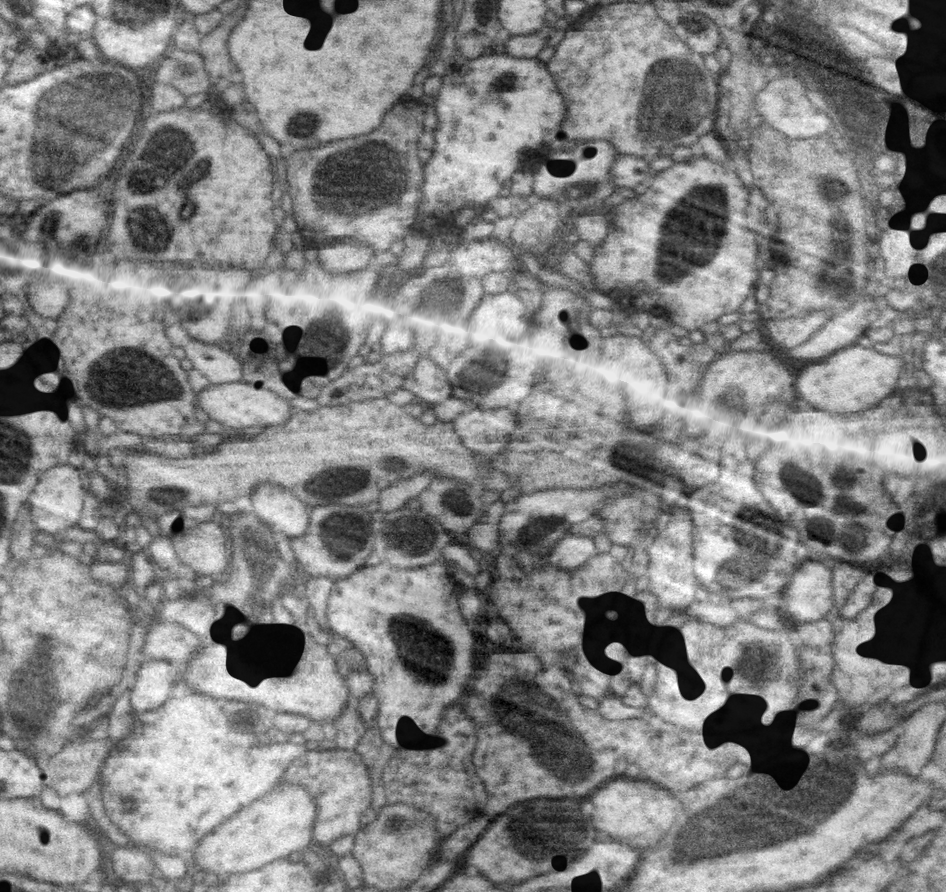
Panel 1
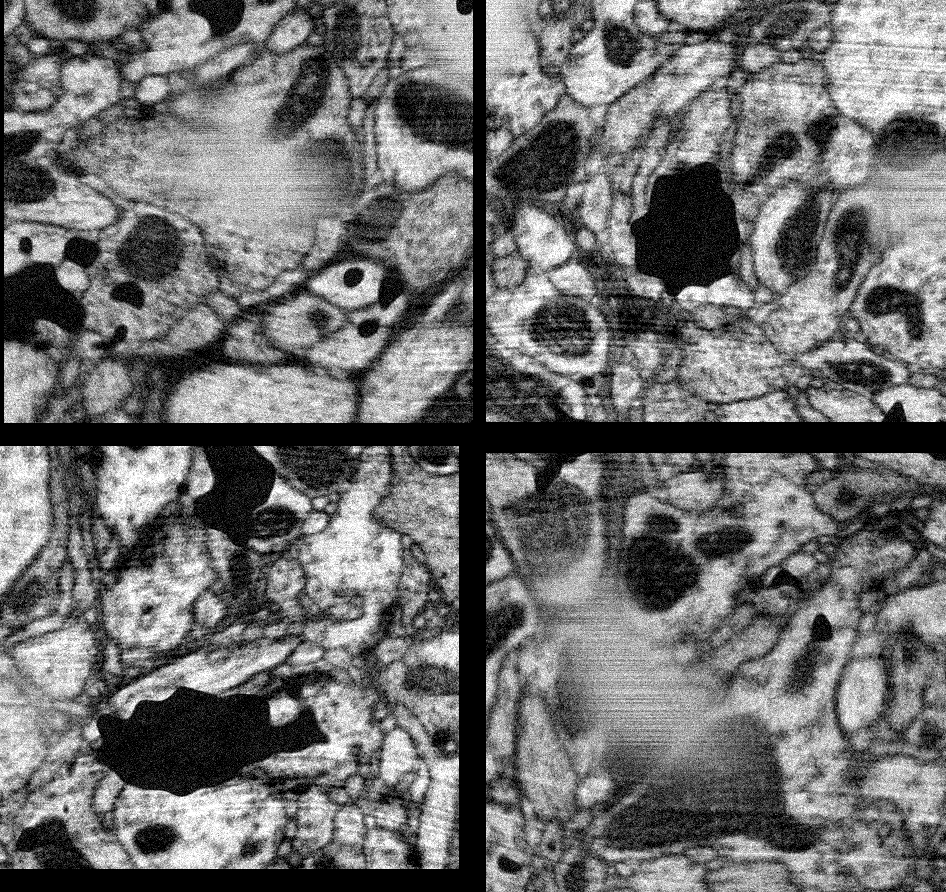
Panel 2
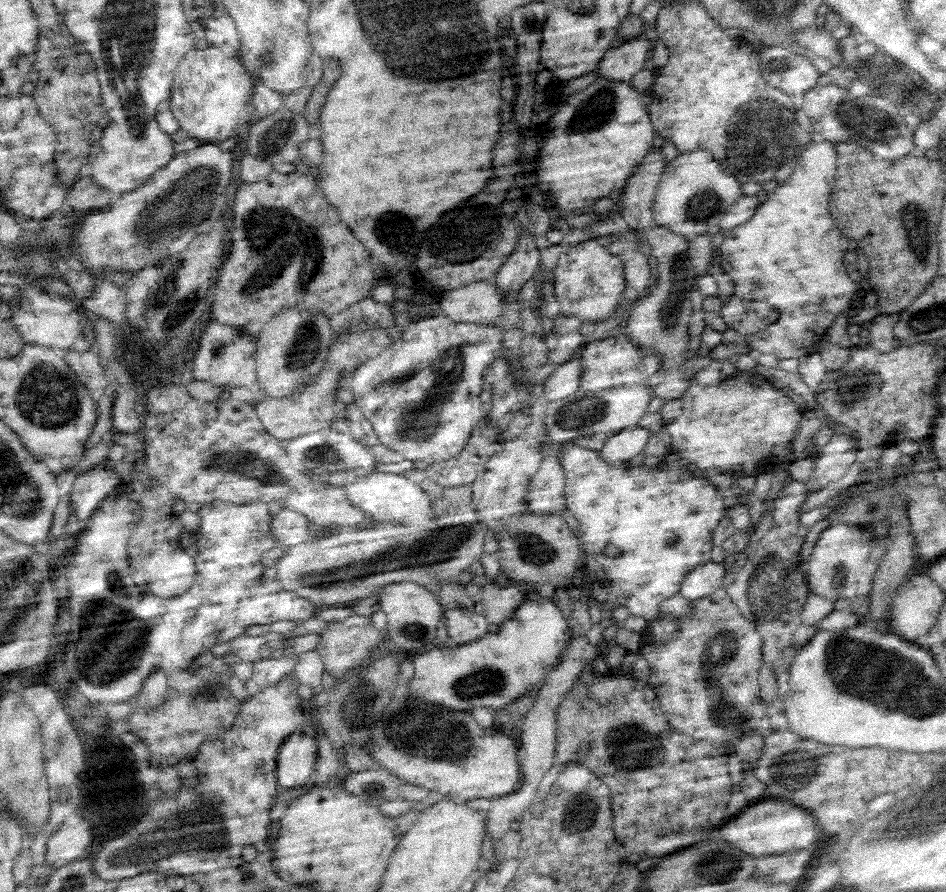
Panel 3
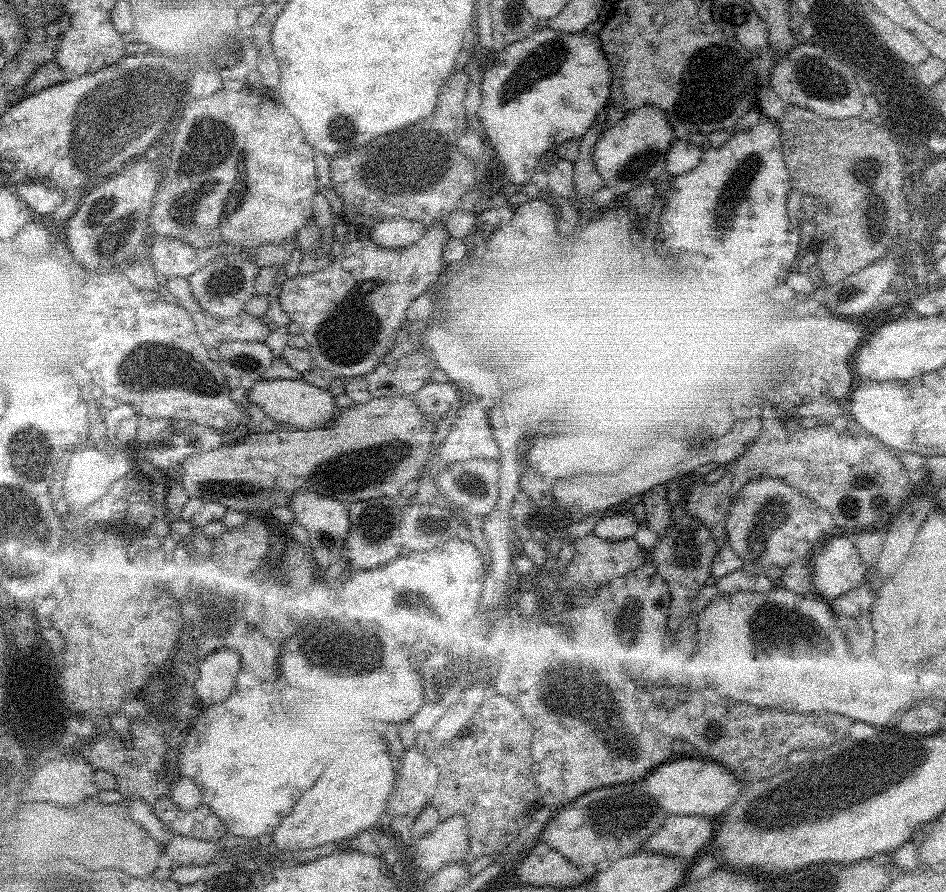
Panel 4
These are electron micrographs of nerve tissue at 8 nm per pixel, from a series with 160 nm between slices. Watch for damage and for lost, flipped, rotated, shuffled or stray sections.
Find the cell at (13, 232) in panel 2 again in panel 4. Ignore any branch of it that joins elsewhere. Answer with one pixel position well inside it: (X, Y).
(351, 795)

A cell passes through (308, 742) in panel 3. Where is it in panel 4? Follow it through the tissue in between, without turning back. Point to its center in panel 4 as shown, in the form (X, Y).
(217, 677)

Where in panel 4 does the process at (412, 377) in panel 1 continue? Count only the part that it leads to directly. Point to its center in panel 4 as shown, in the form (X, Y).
(454, 358)

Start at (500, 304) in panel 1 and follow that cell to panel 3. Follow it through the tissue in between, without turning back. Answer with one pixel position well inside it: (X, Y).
(564, 381)

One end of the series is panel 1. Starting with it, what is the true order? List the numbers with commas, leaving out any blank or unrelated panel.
1, 4, 3, 2

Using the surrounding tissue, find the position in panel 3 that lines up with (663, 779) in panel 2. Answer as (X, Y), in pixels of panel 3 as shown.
(145, 809)

